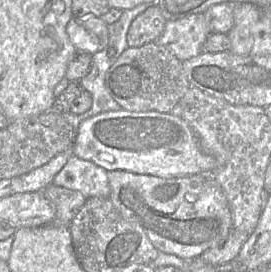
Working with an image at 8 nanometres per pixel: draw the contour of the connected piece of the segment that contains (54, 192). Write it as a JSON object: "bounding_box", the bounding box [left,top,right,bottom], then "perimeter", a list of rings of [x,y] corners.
{"bounding_box":[42,184,87,227],"perimeter":[[[53,184],[46,187],[42,193],[56,209],[55,218],[51,223],[56,226],[69,227],[72,220],[87,200],[79,191],[55,186]]]}

